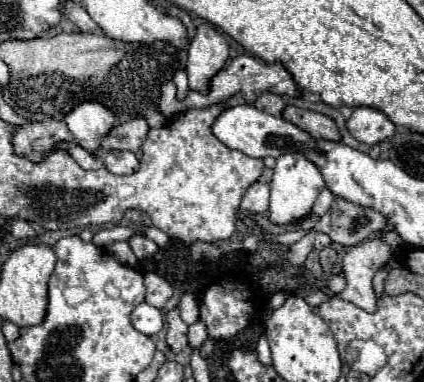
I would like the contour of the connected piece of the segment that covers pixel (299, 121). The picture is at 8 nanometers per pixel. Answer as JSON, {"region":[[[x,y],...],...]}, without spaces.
{"region":[[[289,105],[289,107],[283,109],[283,117],[287,121],[295,123],[299,129],[311,133],[315,139],[329,139],[329,141],[339,141],[341,139],[337,125],[327,115]]]}

